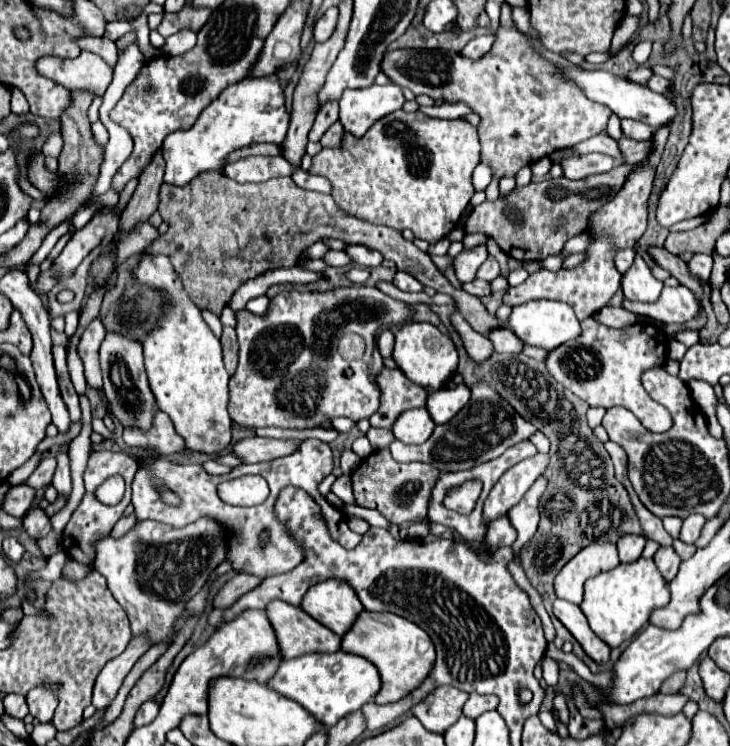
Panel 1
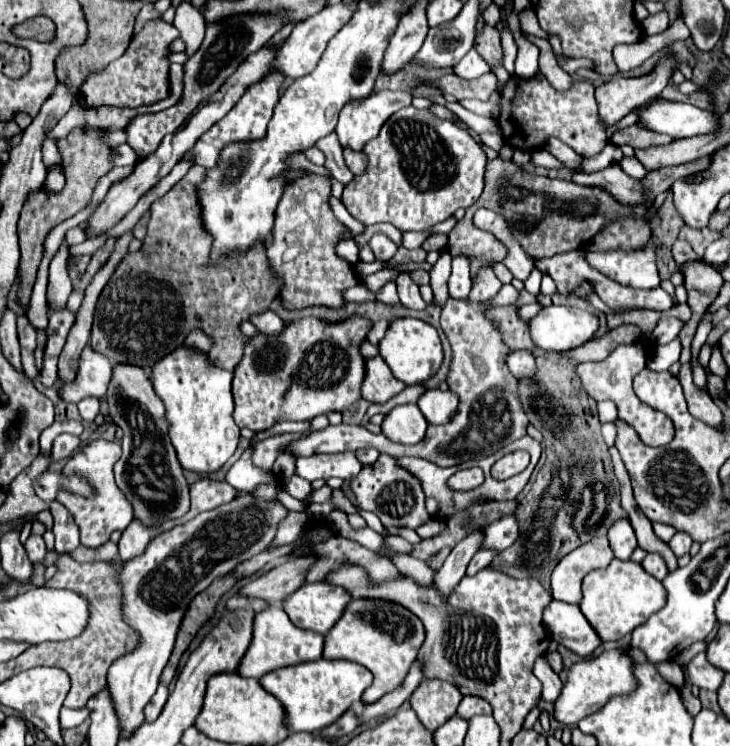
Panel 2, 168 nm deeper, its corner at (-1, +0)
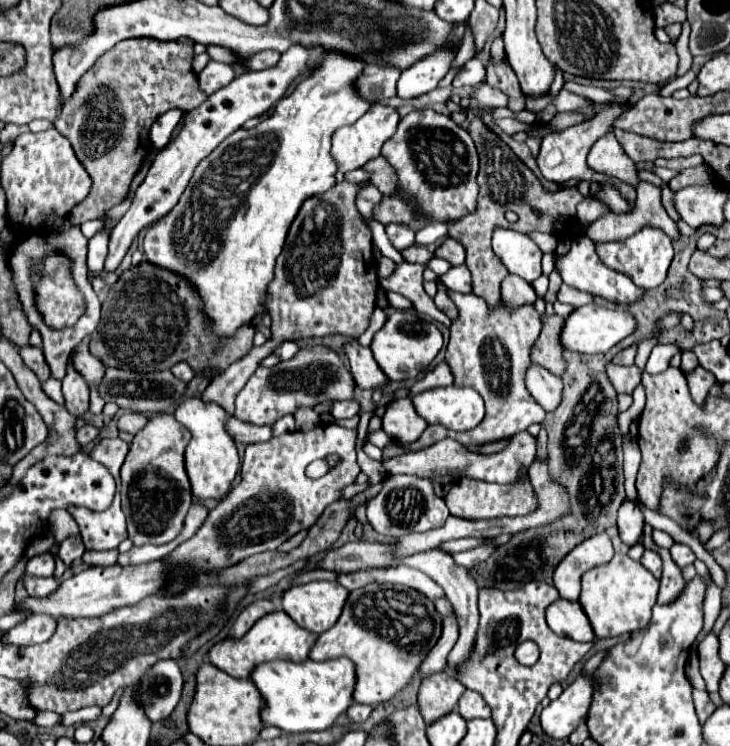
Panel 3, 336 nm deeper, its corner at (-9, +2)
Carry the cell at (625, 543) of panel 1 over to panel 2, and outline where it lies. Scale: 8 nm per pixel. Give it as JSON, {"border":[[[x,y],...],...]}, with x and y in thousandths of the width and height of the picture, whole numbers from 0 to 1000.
{"border":[[[847,696],[838,701],[838,706],[833,709],[833,725],[841,739],[841,747],[847,749],[863,749],[866,739],[874,733],[868,709],[863,706],[860,696]]]}

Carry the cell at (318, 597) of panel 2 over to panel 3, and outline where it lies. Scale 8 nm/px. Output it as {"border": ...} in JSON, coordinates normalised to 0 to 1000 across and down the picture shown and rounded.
{"border":[[[425,779],[386,798],[386,816],[416,843],[444,849],[452,843],[474,808],[477,792],[460,779]]]}

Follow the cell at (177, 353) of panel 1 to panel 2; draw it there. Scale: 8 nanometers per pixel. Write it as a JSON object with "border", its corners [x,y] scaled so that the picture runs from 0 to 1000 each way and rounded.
{"border":[[[252,465],[227,476],[227,481],[219,481],[216,489],[211,489],[211,524],[227,546],[233,588],[244,607],[244,618],[255,631],[282,639],[299,631],[323,605],[329,575],[318,562],[318,505],[321,500],[282,487],[282,473],[268,473]]]}

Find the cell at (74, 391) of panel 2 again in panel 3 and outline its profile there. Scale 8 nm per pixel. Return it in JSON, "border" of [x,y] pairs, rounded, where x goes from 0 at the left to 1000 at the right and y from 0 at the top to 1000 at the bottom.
{"border":[[[66,508],[66,511],[58,513],[58,521],[60,521],[60,527],[63,527],[68,535],[74,535],[77,540],[88,540],[82,511],[77,511],[77,508]]]}

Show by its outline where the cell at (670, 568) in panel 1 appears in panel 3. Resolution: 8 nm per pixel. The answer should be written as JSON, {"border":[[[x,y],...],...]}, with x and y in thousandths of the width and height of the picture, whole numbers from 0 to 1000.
{"border":[[[885,736],[885,741],[879,744],[877,755],[879,755],[879,757],[882,757],[899,776],[907,771],[907,749],[904,749],[904,744],[901,744],[899,739]]]}

